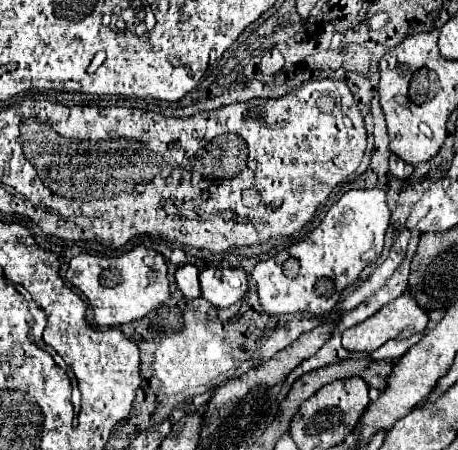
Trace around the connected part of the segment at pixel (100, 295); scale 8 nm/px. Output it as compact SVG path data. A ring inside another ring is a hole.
M137 247L121 257L101 257L81 253L69 261L67 281L87 297L91 309L95 311L97 325L103 327L115 327L143 319L171 299L165 257L155 249L147 247ZM103 281L121 281L121 283L103 283Z

